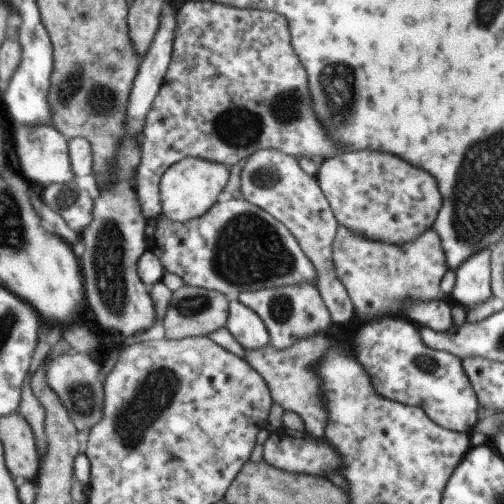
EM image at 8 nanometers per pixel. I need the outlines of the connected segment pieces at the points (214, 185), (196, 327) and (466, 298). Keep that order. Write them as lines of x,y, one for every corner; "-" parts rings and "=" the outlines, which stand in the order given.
195,157
182,158
171,165
161,178
161,188
158,192
161,196
160,216
178,223
205,216
211,206
217,204
217,194
225,189
229,178
230,169
219,163
=
183,285
171,293
167,308
161,319
164,338
181,340
185,337
204,337
221,328
227,320
227,302
219,291
=
483,247
454,270
454,285
448,292
449,300
461,304
465,309
469,305
477,306
491,298
490,294
490,252

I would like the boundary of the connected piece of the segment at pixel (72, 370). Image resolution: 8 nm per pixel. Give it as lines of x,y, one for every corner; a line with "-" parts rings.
69,354
69,356
58,355
51,362
45,360
46,378
48,385
55,390
69,412
71,422
79,430
94,428
104,417
101,412
101,404
104,404
104,390
101,388
99,378
99,364
93,362
89,356
83,354

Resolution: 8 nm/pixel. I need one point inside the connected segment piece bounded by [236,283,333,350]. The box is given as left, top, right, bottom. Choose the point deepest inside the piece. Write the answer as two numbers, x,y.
290,312

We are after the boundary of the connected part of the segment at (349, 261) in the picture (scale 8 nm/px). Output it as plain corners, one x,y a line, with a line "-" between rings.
338,224
331,241
330,251
336,275
343,283
346,293
350,297
354,307
354,314
362,322
378,319
389,314
399,315
400,306
404,298
419,299
420,301
443,299
444,292
439,288
439,283
448,266
440,245
440,238
432,226
429,229
425,229
416,239
403,244
389,244
359,236
352,230
342,227
342,224

